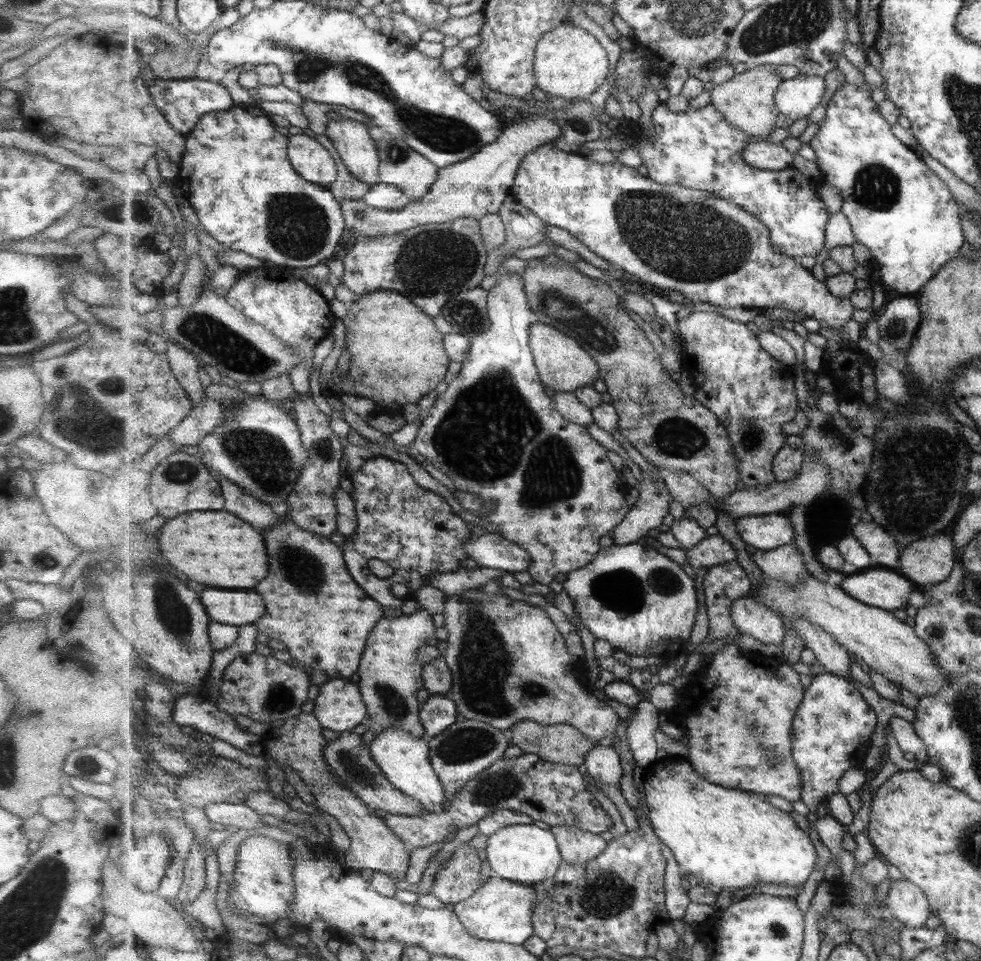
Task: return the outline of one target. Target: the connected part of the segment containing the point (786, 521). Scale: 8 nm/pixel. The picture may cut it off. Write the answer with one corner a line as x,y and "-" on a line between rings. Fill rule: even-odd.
784,513
739,517
735,525
740,538
759,550
773,550
798,542
794,524

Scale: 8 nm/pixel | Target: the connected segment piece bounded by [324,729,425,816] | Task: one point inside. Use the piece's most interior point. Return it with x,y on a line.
352,763

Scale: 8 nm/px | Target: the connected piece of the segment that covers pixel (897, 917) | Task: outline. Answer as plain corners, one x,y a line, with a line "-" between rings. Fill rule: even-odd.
894,880
886,897
888,910
898,925
921,928
931,918
932,908
928,895
909,880

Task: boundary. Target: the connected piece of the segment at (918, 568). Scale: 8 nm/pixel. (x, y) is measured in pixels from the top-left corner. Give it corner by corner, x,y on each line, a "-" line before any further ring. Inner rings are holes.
944,533
912,542
903,549
898,571
918,586
942,583
958,561
954,539

